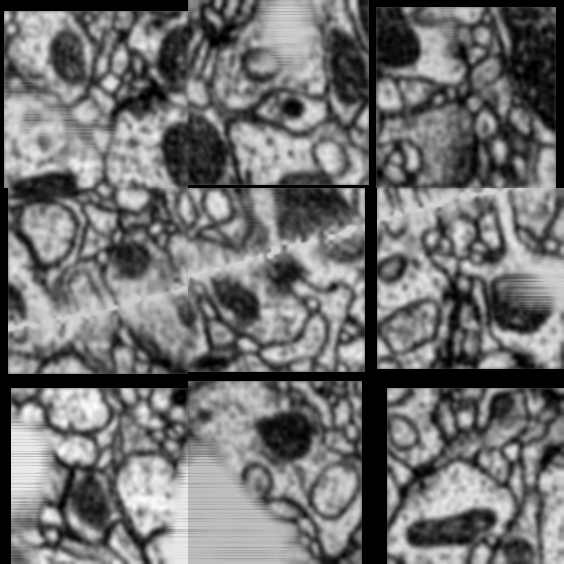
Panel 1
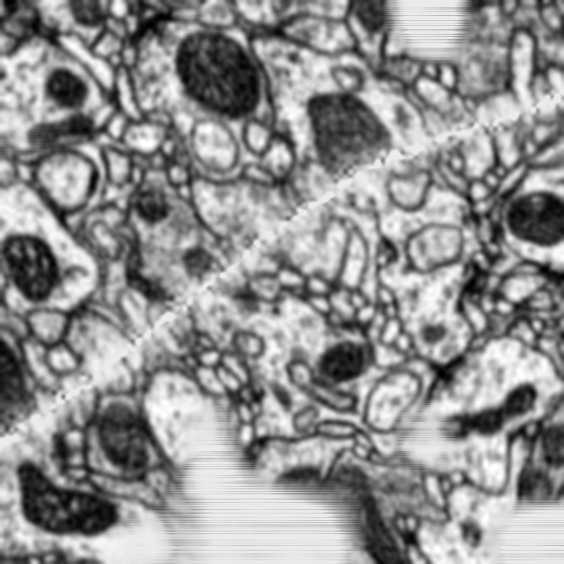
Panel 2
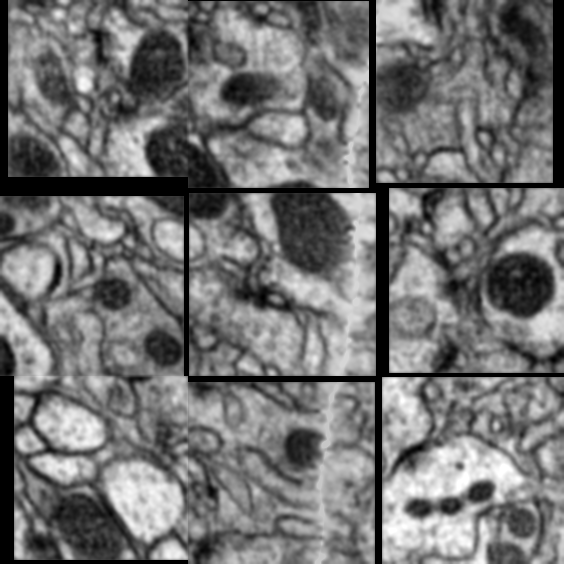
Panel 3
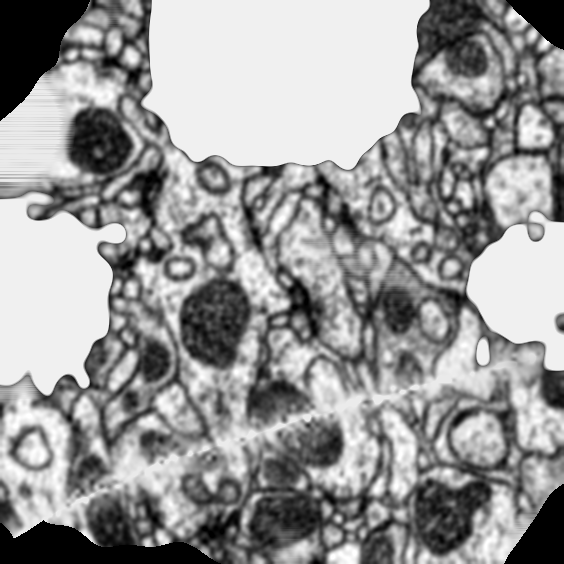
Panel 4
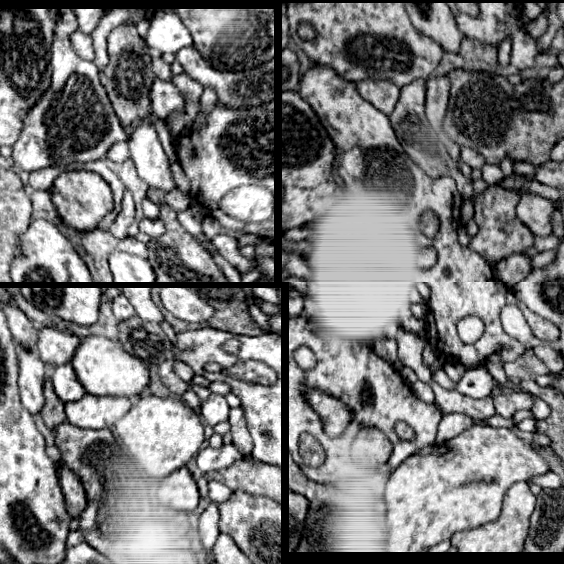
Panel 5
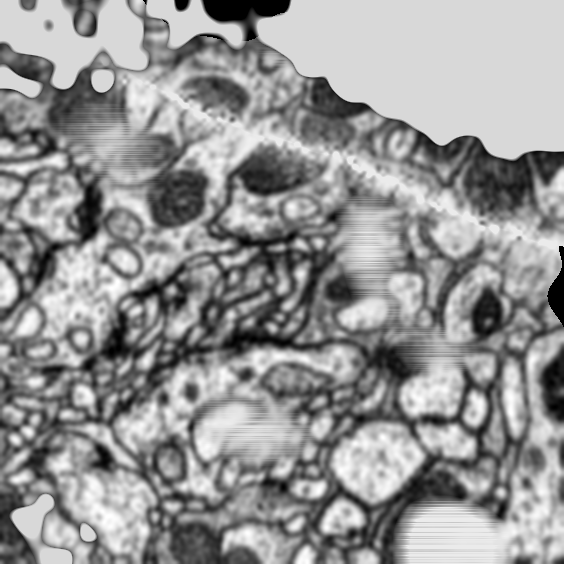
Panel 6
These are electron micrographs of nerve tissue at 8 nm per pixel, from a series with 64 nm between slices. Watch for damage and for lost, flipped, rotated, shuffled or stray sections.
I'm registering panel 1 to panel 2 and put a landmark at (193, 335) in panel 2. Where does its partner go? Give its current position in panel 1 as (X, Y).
(171, 415)

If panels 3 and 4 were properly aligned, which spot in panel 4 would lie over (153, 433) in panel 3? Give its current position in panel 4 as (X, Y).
(477, 240)

